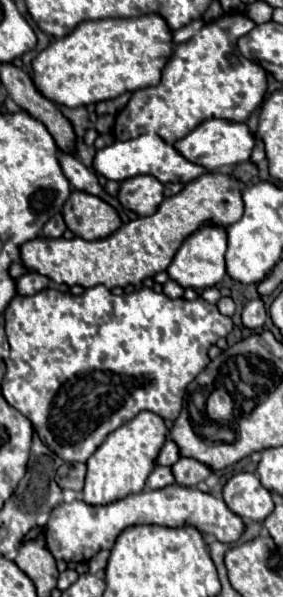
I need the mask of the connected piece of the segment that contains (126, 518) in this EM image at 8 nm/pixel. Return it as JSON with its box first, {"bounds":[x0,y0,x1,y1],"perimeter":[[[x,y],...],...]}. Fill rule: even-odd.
{"bounds":[47,485,243,561],"perimeter":[[[169,485],[157,491],[143,491],[129,495],[109,505],[87,505],[85,501],[63,503],[53,509],[47,521],[47,547],[55,559],[69,561],[89,561],[101,549],[111,549],[125,527],[133,525],[163,525],[163,527],[183,527],[191,525],[201,533],[213,535],[221,543],[233,543],[243,533],[243,521],[225,505],[223,499],[217,499],[199,489]]]}

